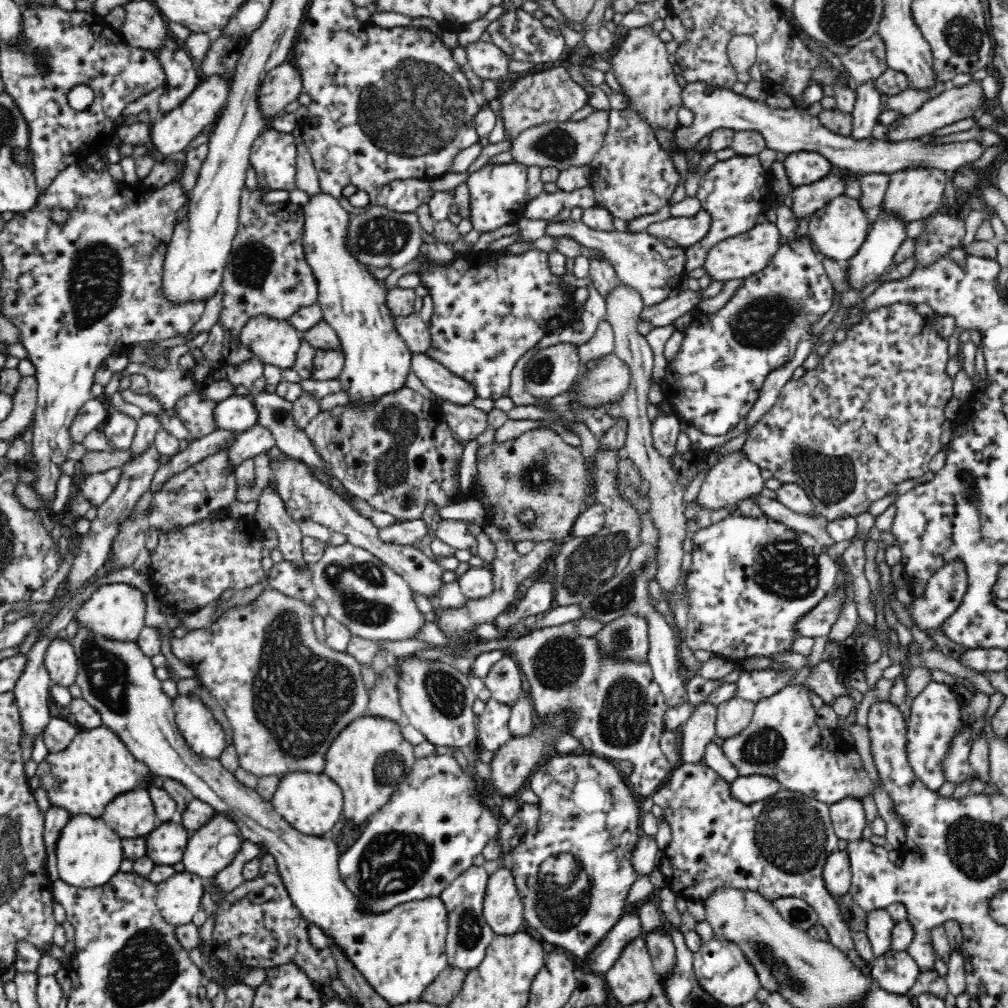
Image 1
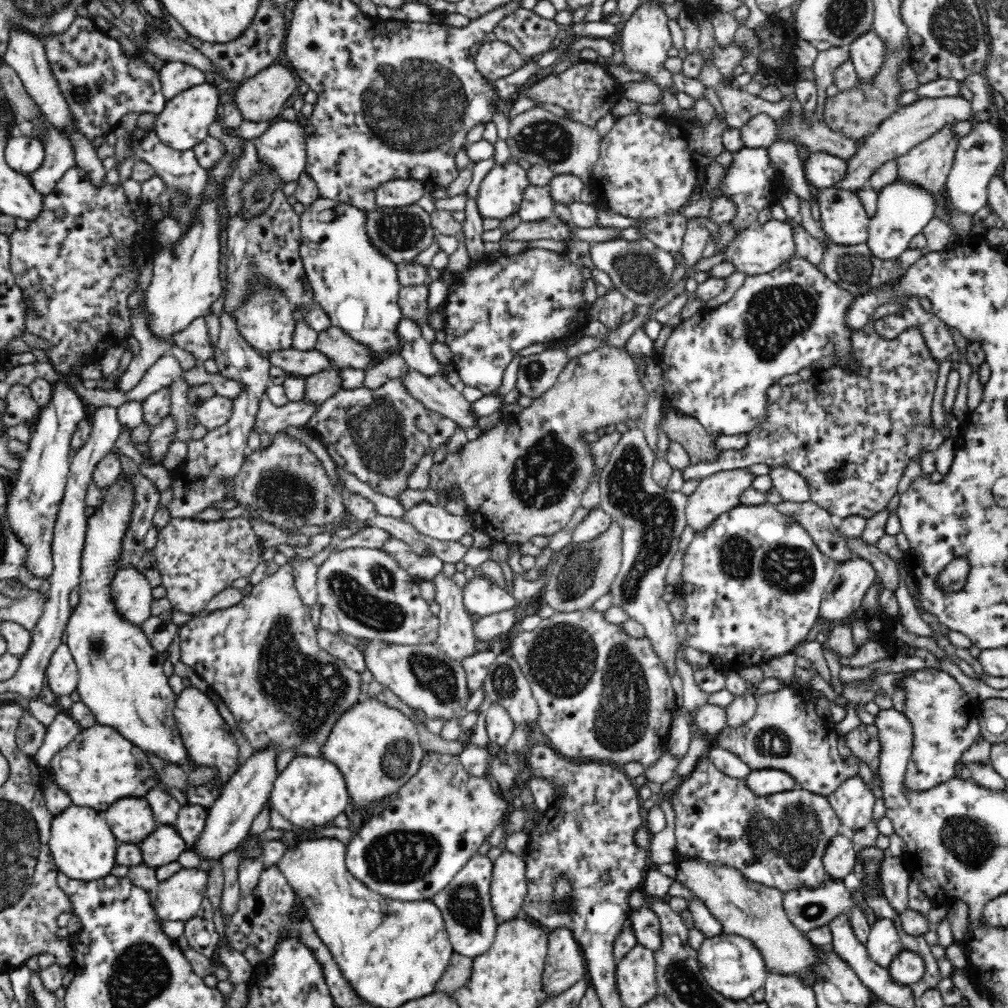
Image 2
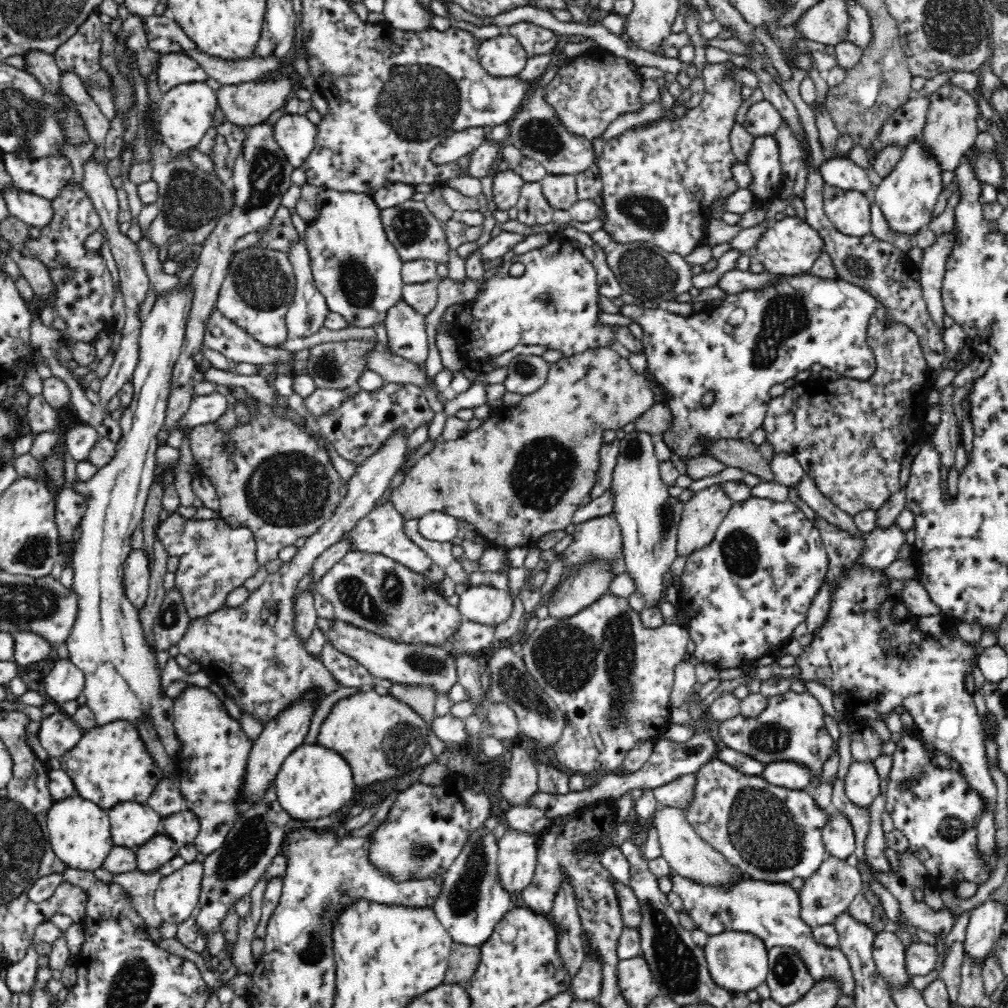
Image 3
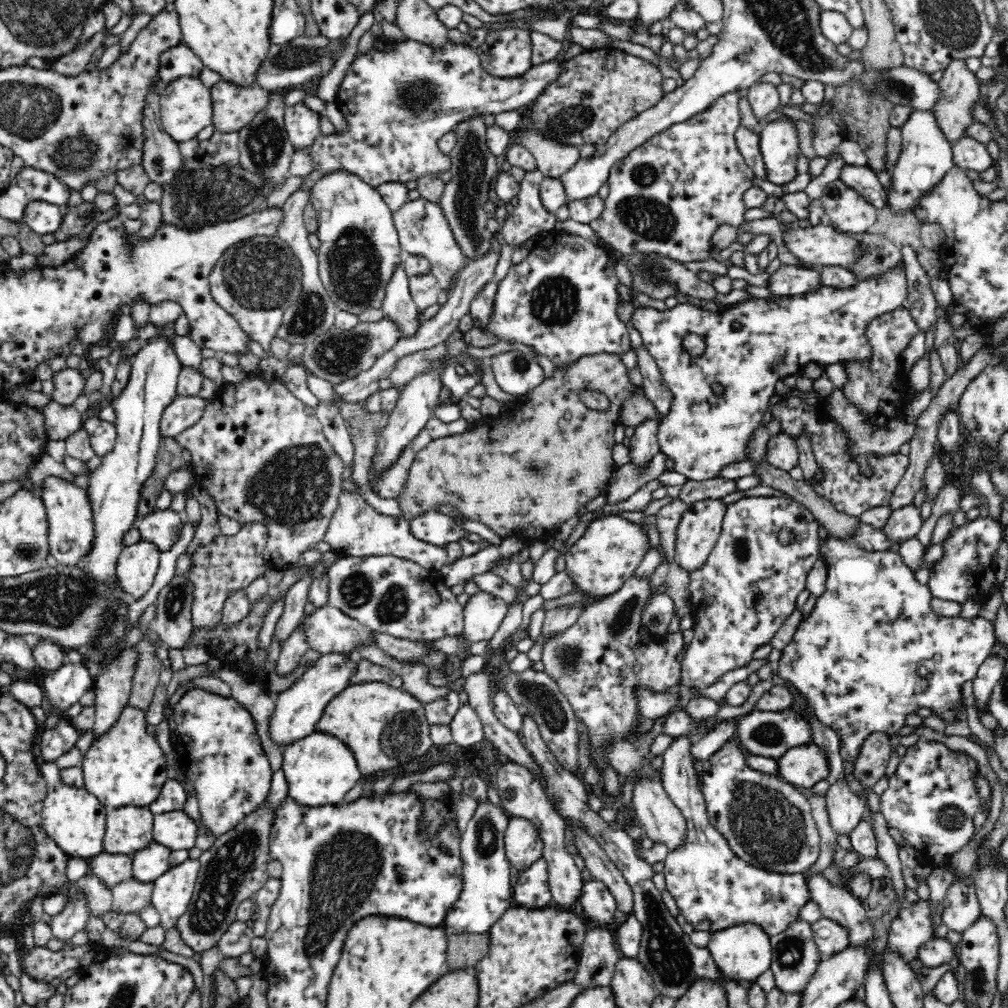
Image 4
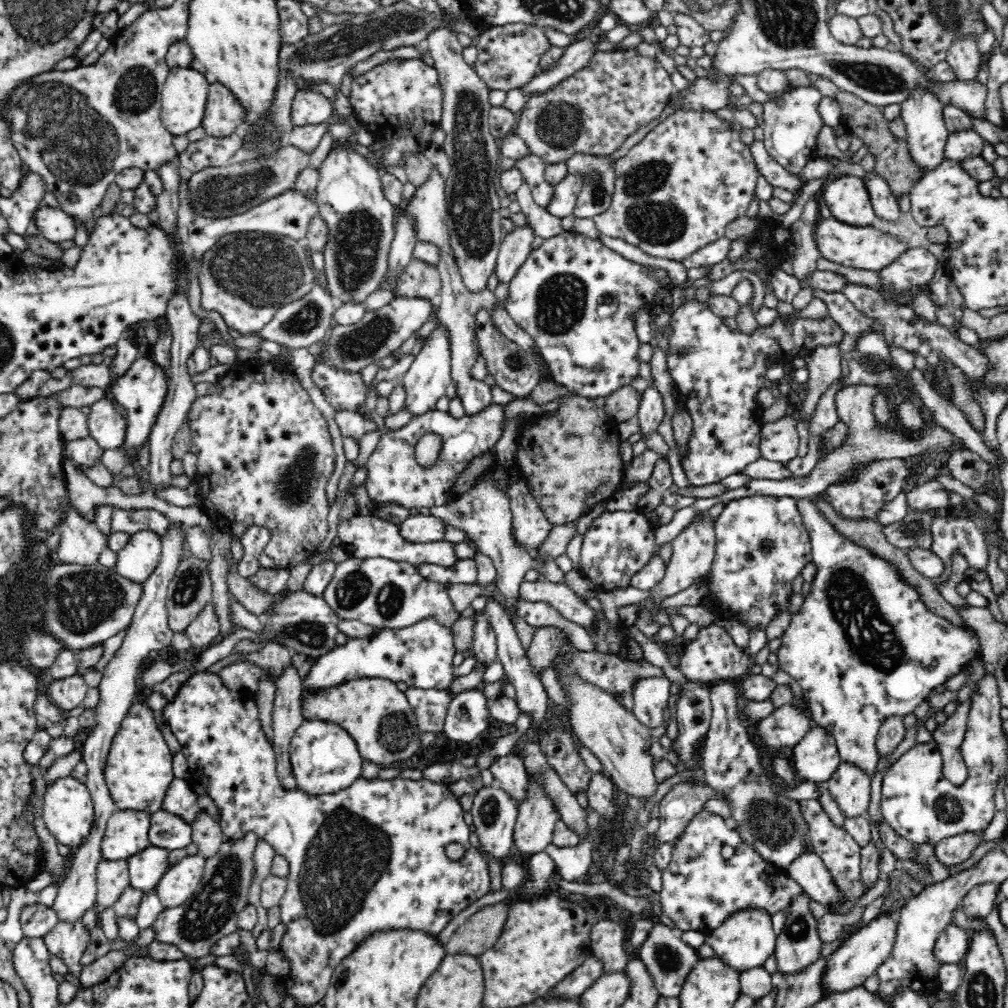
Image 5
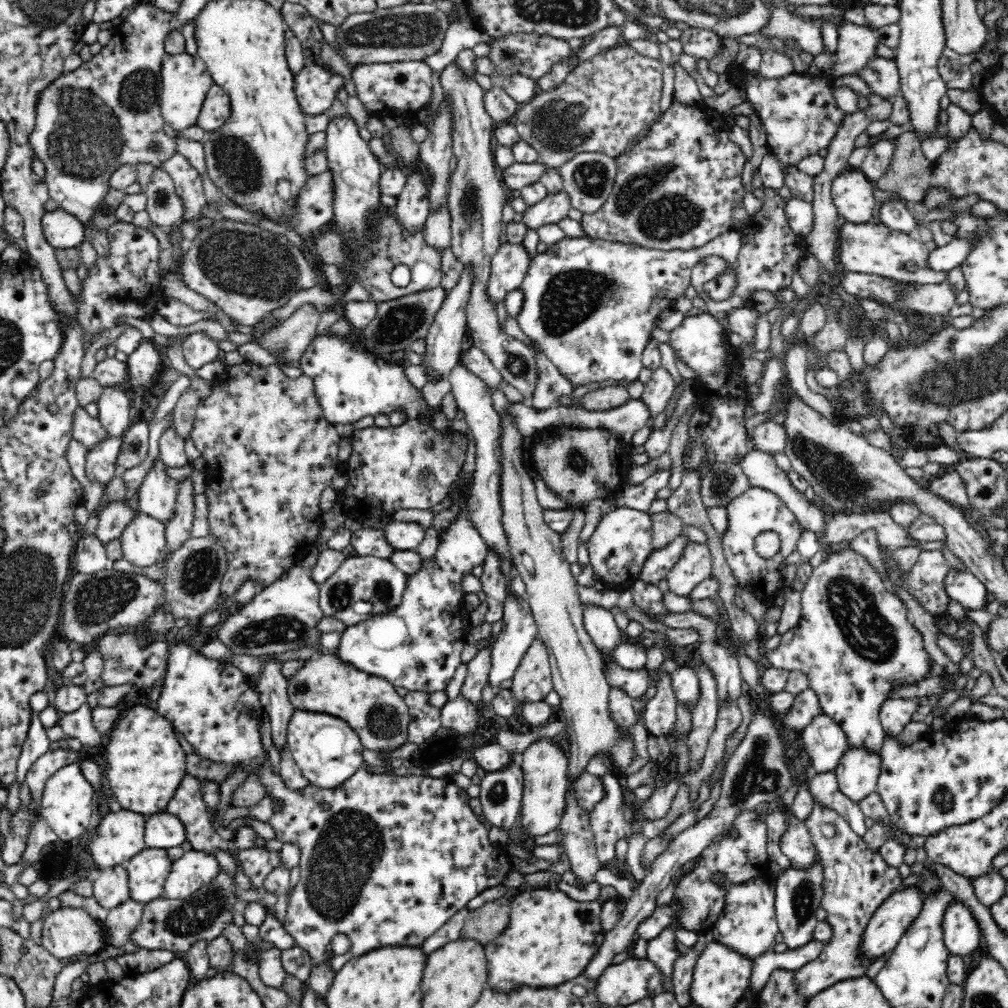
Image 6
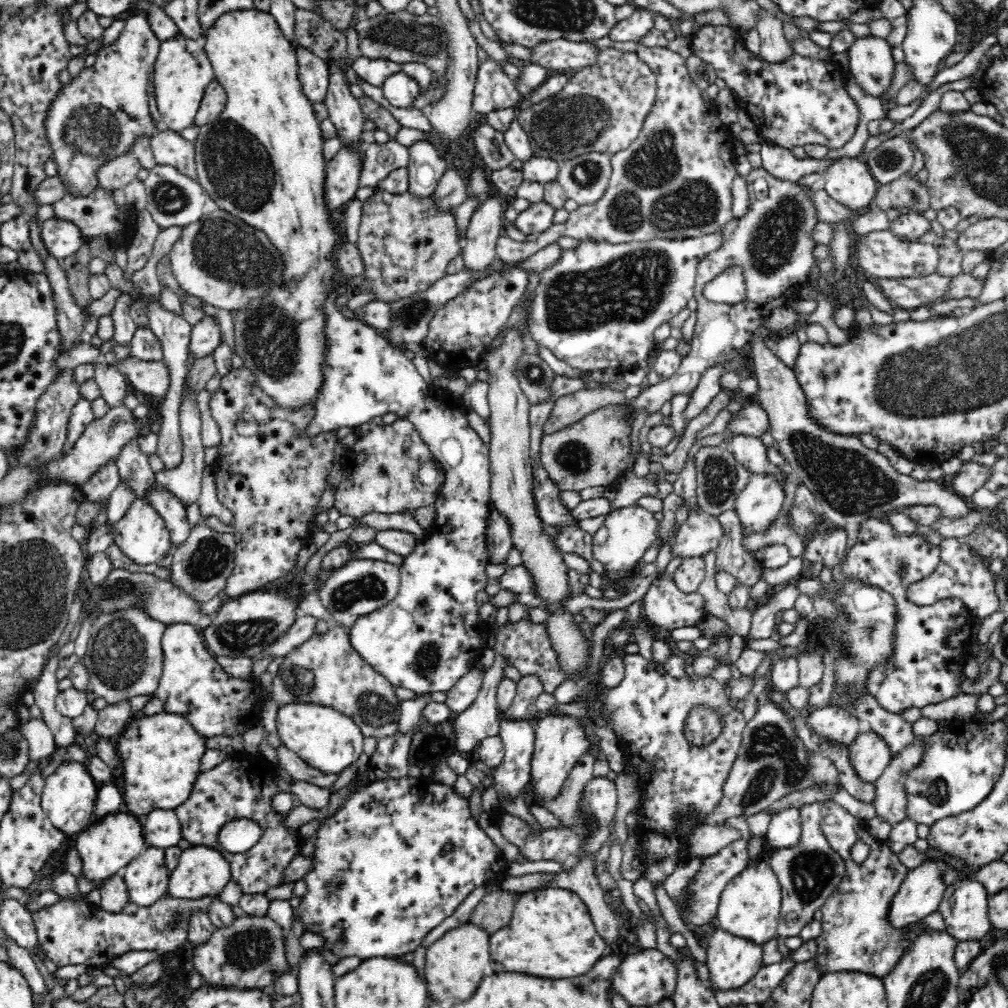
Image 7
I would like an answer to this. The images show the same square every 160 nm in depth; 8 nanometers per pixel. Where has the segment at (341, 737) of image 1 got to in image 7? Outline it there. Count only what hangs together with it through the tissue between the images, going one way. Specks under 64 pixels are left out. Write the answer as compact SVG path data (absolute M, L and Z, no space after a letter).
M337 624L331 626L327 634L317 636L315 633L294 649L290 654L284 656L284 662L280 666L278 676L272 682L272 702L263 704L263 710L259 722L266 732L277 730L277 713L283 705L293 703L312 703L318 706L326 706L341 714L348 716L362 731L364 738L374 738L380 740L392 736L399 731L401 700L395 692L394 686L388 679L381 676L372 669L360 655L350 645L348 628Z

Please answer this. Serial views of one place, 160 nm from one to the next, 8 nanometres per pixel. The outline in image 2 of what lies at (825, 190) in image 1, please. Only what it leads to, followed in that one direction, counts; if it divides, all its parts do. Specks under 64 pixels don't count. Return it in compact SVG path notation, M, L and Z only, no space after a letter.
M961 95L958 96L944 96L942 98L923 98L918 99L912 104L900 107L894 114L891 114L886 120L883 120L879 126L869 135L866 142L858 149L858 152L846 161L846 174L840 182L836 182L834 186L836 189L858 191L860 188L865 188L868 185L870 177L873 172L881 164L888 162L892 159L897 159L900 156L904 156L910 149L918 146L921 142L928 140L933 134L936 134L941 128L944 128L947 124L954 124L961 120L970 120L973 116L971 109L971 102L964 99Z

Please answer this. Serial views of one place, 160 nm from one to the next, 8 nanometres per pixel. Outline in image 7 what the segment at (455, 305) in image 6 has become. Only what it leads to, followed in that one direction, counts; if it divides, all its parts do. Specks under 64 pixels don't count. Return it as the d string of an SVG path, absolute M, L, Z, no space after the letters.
M495 190L494 198L488 199L480 210L475 210L462 241L464 270L471 274L484 274L497 259L495 247L503 229L499 195L498 190Z

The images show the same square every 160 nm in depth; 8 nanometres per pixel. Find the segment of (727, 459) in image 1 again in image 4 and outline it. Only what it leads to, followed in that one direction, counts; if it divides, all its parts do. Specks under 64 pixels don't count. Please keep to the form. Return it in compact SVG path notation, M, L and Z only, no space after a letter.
M704 498L698 502L690 502L684 510L676 531L675 561L684 570L696 570L702 566L712 552L723 526L723 518L728 504L721 499Z

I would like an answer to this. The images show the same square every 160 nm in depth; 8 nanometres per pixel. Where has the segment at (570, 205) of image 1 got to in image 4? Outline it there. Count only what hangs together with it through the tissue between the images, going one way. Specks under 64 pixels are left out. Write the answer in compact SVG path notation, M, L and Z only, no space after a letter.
M538 169L530 172L525 171L524 178L519 182L519 194L517 195L518 206L516 206L513 214L508 216L501 231L504 236L504 243L514 246L520 245L529 239L532 240L533 238L553 233L555 231L557 218L554 213L548 213L544 209L542 200L540 199L539 188L544 177L545 176Z

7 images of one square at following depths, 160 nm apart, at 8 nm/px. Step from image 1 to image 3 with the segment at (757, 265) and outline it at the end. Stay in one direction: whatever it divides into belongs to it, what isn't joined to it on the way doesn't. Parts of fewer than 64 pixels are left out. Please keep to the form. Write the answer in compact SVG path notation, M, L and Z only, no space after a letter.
M800 216L785 217L770 222L753 247L755 258L770 275L796 275L811 271L816 258L825 251L822 238Z

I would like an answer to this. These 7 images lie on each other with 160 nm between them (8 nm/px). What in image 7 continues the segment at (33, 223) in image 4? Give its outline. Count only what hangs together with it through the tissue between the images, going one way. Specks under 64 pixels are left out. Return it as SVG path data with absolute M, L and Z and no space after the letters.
M54 216L43 222L41 228L44 245L58 260L75 254L86 243L80 229L68 220Z

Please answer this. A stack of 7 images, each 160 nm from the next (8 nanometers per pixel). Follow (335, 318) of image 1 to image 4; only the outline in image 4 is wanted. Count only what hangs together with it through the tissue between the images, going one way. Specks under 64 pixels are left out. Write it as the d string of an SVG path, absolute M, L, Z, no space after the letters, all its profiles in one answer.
M344 171L328 173L309 192L318 216L318 273L332 302L338 310L356 316L368 308L381 308L385 290L405 257L390 208L376 187Z

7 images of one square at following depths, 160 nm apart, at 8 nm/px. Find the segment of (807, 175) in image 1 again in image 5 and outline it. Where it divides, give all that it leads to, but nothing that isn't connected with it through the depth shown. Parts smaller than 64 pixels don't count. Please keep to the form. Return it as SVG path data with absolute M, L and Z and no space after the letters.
M875 171L866 172L862 178L868 191L876 215L884 220L899 220L900 208L897 197L892 193L889 184Z

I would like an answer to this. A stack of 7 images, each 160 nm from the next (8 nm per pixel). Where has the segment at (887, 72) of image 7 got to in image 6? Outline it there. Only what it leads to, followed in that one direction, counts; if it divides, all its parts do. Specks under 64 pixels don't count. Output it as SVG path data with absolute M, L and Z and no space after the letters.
M842 18L838 19L840 24L837 26L838 31L838 42L837 49L835 50L836 61L832 66L832 74L843 75L843 74L852 74L856 70L860 70L860 68L864 68L866 64L868 64L868 60L872 58L874 53L874 49L876 48L876 44L878 44L878 37L874 34L874 30L872 28L868 28L868 26L857 25L856 23Z

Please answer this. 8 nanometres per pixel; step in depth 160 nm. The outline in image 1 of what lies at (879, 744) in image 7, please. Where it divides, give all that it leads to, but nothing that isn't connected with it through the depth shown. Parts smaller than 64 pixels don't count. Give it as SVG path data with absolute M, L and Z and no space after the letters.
M836 850L829 854L823 868L824 884L828 892L834 898L849 894L851 878L852 869L846 850Z

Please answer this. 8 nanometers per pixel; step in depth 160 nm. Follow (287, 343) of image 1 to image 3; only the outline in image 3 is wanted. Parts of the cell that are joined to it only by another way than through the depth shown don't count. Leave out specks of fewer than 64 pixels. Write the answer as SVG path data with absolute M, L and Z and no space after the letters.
M248 247L232 262L219 290L216 308L263 346L279 347L289 338L285 316L296 287L289 258L284 252Z

